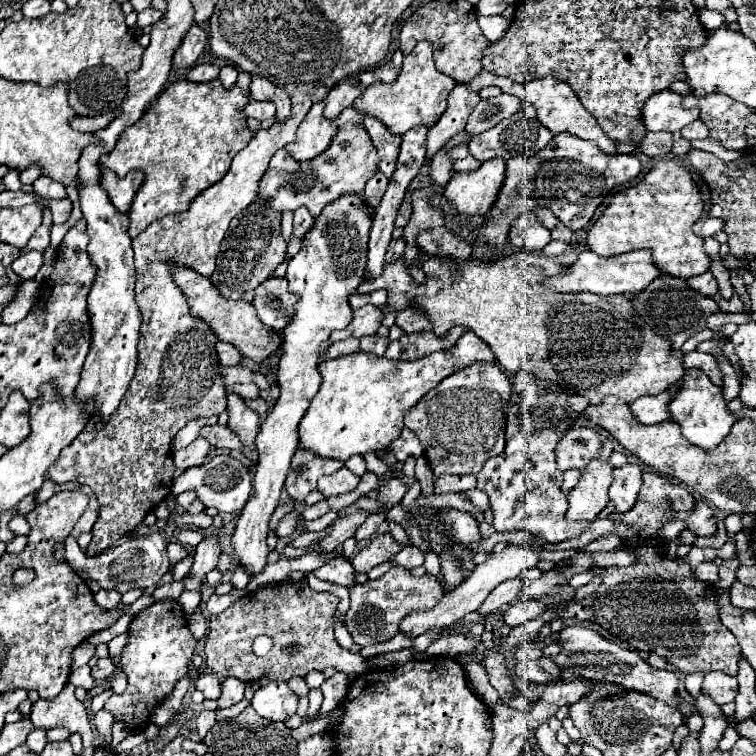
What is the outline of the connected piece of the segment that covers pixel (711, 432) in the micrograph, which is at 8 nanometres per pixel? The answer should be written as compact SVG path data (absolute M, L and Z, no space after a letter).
M691 369L685 373L685 377L681 379L681 391L677 393L677 397L671 401L669 405L673 421L681 427L683 437L701 447L701 449L715 449L723 437L729 433L731 425L735 423L735 417L727 411L727 403L723 401L721 389L717 385L711 383L711 379L701 373L699 369Z

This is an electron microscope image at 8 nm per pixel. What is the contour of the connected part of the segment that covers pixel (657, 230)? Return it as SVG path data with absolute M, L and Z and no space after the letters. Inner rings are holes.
M661 159L649 173L643 175L639 183L625 187L611 197L611 203L607 205L603 215L587 231L587 247L603 257L621 255L635 249L649 249L653 251L653 261L661 273L673 277L701 275L709 269L711 263L707 253L703 251L703 239L691 231L691 225L701 217L701 211L703 211L703 199L685 165L677 159Z

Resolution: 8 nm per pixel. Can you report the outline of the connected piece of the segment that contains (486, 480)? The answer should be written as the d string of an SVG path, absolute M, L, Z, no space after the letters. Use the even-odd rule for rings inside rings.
M529 371L515 373L507 411L505 449L499 457L485 461L483 469L477 473L477 487L485 491L491 501L495 531L513 533L527 529L547 543L557 545L577 537L588 527L587 521L567 521L567 499L561 493L563 471L557 469L555 461L555 445L559 443L559 437L573 427L587 405L589 401L585 401L585 397L569 393L553 381L539 379Z

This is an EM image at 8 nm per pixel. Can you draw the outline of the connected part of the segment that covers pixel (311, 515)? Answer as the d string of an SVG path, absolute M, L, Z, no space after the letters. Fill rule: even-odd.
M319 501L319 503L311 505L311 507L305 507L305 511L303 511L303 519L305 519L305 521L313 521L313 519L323 517L327 511L329 511L327 501Z

